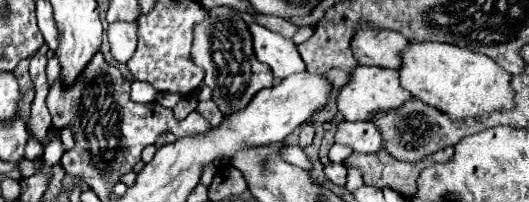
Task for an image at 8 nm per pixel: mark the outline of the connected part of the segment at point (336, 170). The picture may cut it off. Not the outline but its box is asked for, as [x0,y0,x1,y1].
[324,163,346,185]

